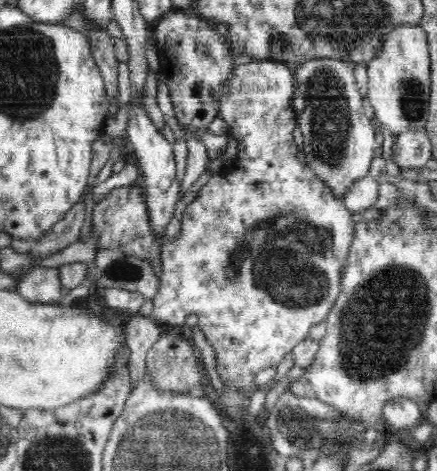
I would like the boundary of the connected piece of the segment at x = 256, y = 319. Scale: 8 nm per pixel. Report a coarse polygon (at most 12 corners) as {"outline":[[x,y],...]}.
{"outline":[[235,66],[237,158],[165,240],[245,396],[324,322],[357,216],[298,159],[294,74]]}

